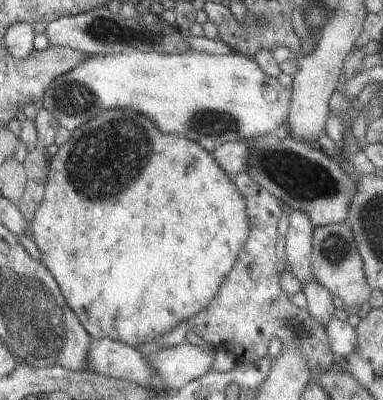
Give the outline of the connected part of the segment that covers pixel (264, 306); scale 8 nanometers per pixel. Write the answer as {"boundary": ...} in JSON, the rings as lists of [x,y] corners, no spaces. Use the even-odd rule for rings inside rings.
{"boundary":[[[245,171],[231,175],[231,179],[245,201],[249,235],[239,251],[235,265],[227,277],[223,277],[215,297],[199,313],[189,317],[187,325],[195,335],[211,343],[213,349],[233,353],[239,363],[255,363],[257,359],[265,357],[271,339],[279,339],[283,347],[295,345],[299,353],[303,353],[311,377],[319,377],[335,363],[335,355],[327,343],[325,327],[321,321],[311,317],[307,309],[295,307],[291,297],[279,287],[279,277],[281,271],[285,271],[285,263],[275,257],[273,245],[277,239],[277,219],[283,205]]]}

